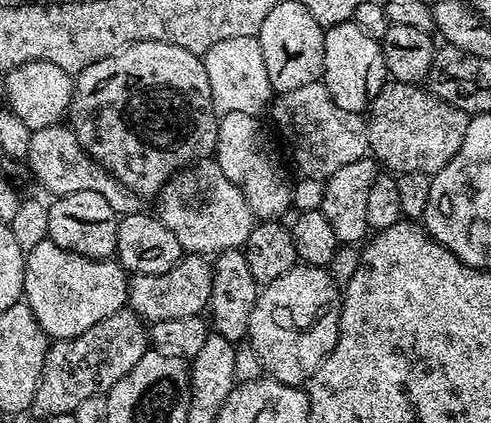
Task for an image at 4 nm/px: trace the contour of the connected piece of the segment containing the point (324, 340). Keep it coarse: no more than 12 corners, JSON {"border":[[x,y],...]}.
{"border":[[297,263],[263,285],[247,339],[307,385],[338,342],[342,292]]}

